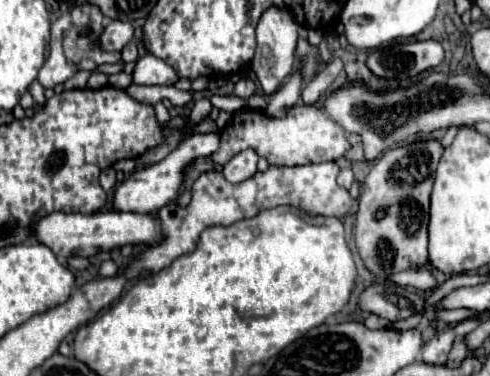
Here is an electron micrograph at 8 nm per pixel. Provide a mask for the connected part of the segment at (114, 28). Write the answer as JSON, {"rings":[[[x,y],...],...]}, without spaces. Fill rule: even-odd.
{"rings":[[[112,20],[102,34],[102,48],[110,50],[122,50],[134,36],[134,26],[130,22]]]}

